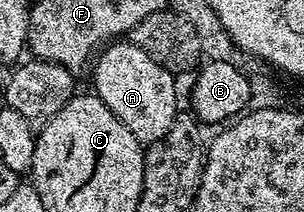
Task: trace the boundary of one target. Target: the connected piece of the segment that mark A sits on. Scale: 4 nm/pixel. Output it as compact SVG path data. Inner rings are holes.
M115 40L97 55L93 66L93 93L143 147L151 146L172 128L180 114L178 86L174 83L177 81L175 75L162 68L147 52L129 40Z

